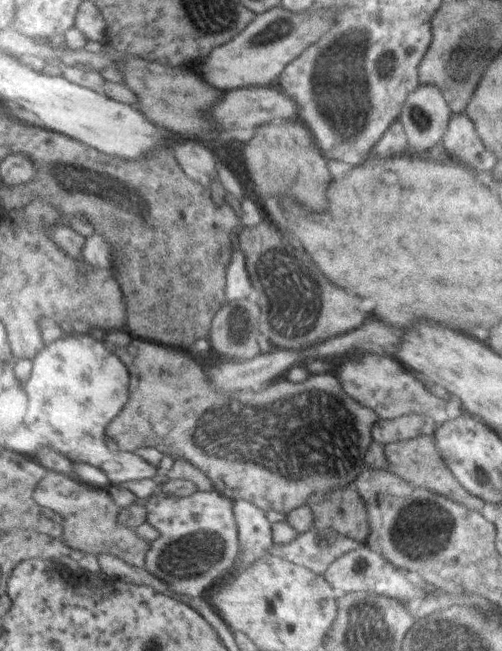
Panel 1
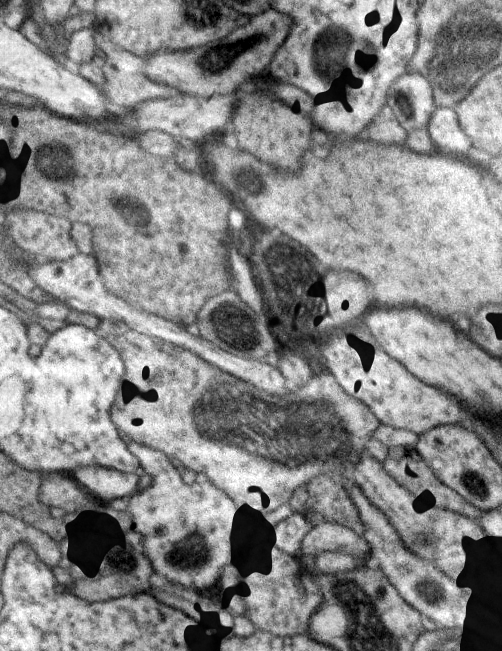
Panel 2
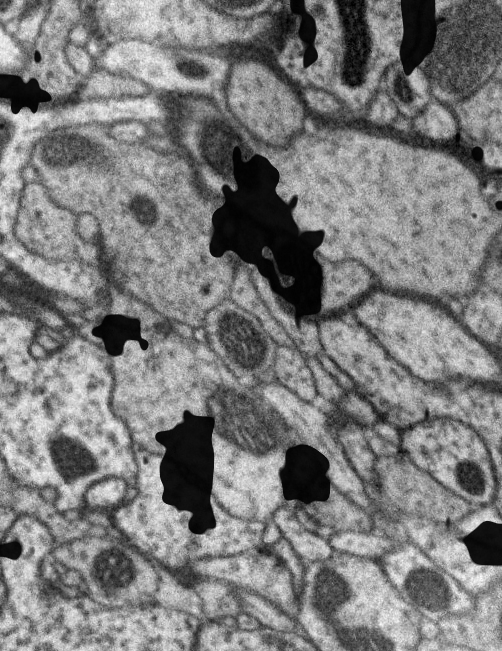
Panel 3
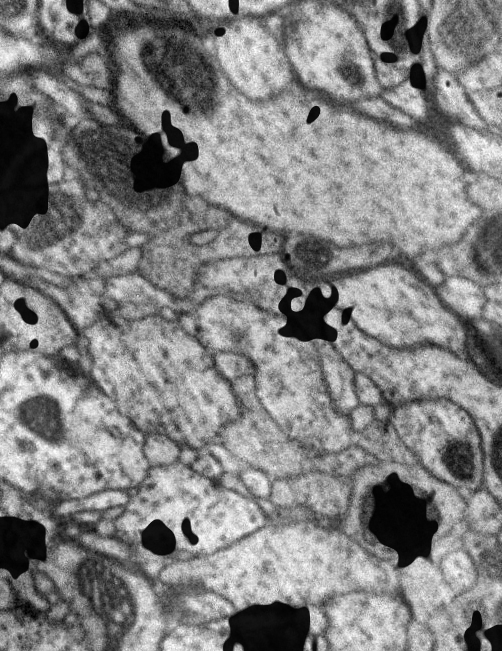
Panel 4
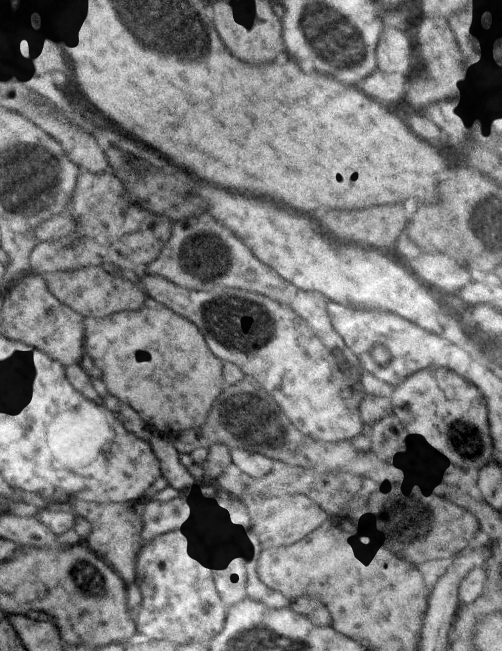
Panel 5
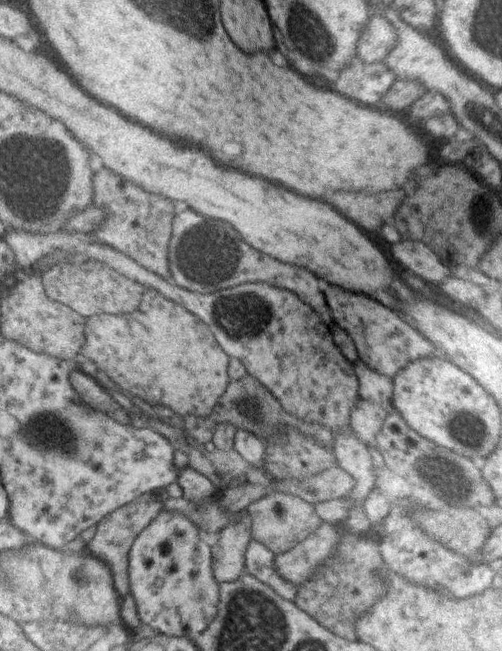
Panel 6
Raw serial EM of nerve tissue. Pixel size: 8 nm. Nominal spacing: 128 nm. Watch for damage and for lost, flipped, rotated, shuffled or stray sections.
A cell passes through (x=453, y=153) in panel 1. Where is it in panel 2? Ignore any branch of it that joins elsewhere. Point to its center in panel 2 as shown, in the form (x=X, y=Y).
(x=444, y=130)

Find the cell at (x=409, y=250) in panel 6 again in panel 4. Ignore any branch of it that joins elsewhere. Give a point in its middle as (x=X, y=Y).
(x=462, y=296)

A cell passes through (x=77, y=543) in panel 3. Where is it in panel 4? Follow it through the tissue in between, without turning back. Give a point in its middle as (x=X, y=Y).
(x=123, y=620)

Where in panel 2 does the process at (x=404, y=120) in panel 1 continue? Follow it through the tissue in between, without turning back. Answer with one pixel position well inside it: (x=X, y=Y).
(x=410, y=99)

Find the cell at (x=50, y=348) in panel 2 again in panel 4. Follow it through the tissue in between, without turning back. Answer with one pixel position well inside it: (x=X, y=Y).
(x=46, y=429)

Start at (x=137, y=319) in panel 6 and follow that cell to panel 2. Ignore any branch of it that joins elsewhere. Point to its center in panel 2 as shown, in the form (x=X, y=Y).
(x=256, y=447)

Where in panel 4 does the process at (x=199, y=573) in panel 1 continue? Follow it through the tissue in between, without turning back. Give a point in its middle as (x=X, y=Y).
(x=176, y=508)

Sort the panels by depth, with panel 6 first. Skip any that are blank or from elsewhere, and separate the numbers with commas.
6, 5, 4, 3, 2, 1

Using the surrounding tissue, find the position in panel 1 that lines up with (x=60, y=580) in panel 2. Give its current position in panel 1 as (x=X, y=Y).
(x=66, y=575)

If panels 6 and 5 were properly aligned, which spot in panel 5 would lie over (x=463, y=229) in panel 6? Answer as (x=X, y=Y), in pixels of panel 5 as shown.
(x=475, y=228)

